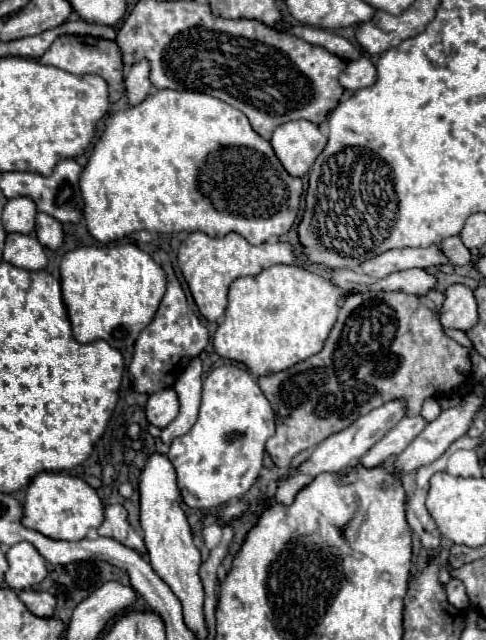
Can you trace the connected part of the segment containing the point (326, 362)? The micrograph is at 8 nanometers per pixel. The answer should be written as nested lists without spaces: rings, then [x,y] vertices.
[[[436,288],[424,296],[406,292],[350,294],[340,308],[338,320],[320,354],[310,356],[288,370],[258,378],[276,416],[276,434],[266,442],[266,452],[272,462],[280,470],[286,470],[298,454],[304,454],[328,436],[350,426],[358,416],[368,414],[390,400],[404,400],[406,416],[418,416],[426,398],[452,396],[458,386],[470,378],[470,350],[444,334],[444,328],[438,322],[444,298],[444,292]]]

